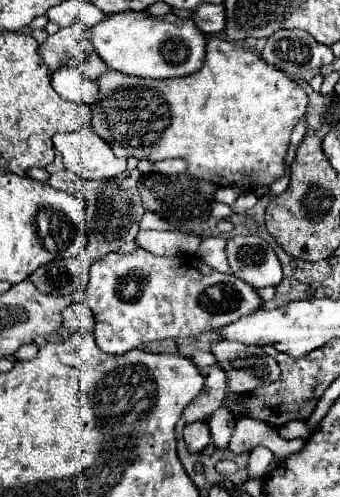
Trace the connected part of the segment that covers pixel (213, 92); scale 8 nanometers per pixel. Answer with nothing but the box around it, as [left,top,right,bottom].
[90,38,308,190]

